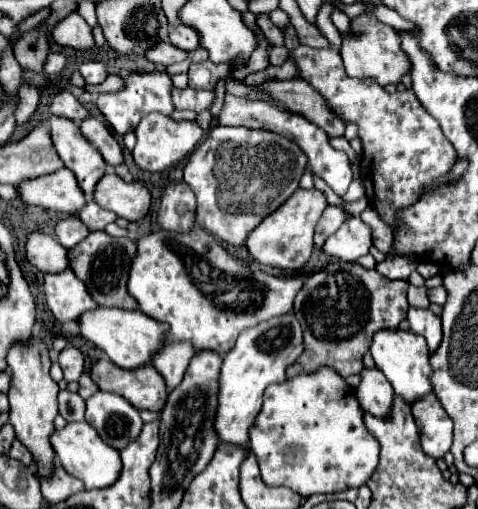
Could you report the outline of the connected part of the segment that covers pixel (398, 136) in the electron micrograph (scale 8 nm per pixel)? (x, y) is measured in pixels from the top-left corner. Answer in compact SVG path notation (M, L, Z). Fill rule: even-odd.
M270 46L271 65L282 66L286 60L296 64L300 78L304 78L324 96L330 110L344 124L358 126L358 138L364 146L360 180L366 188L366 198L380 218L392 230L396 230L396 214L418 202L418 198L426 194L434 180L448 174L458 162L458 154L442 134L440 124L418 102L412 90L388 94L374 78L350 78L342 66L338 50L314 50L308 46L288 50L286 46Z

